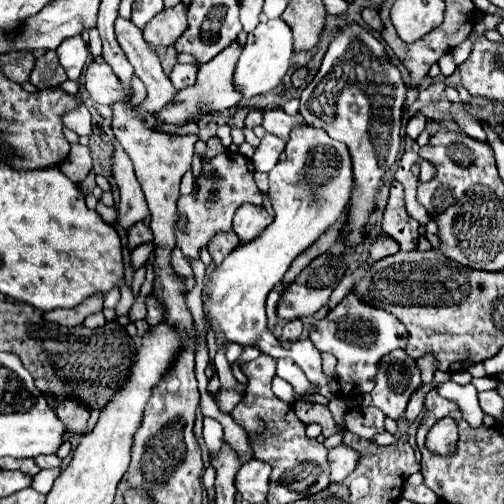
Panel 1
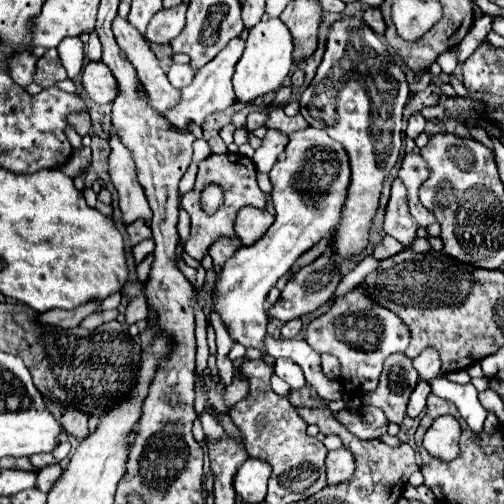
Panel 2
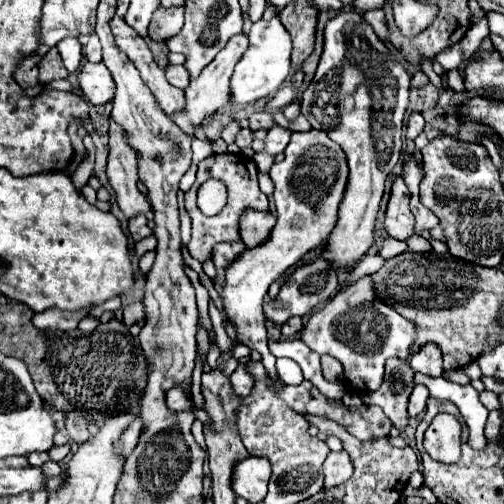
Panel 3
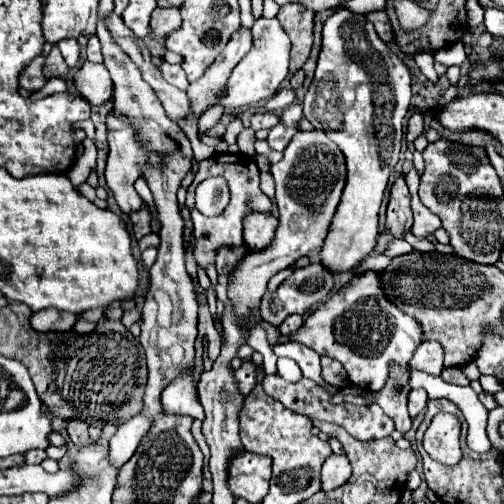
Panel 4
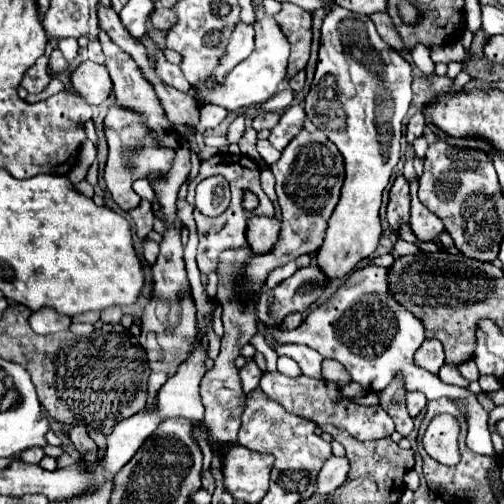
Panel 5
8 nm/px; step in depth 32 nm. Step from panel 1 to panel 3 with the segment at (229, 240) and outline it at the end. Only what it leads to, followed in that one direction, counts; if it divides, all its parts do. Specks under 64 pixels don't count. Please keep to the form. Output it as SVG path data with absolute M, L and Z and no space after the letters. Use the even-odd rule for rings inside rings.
M236 242L236 244L216 244L216 248L212 250L212 260L214 260L214 266L216 266L216 280L214 286L220 286L222 280L224 280L224 270L226 266L244 250L244 244L242 242Z

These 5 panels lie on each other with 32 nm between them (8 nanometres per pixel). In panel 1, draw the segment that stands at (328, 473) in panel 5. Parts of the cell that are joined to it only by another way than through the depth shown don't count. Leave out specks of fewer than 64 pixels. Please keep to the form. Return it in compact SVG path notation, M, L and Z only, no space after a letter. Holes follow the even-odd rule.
M346 444L330 448L328 462L330 462L330 470L332 470L332 474L330 474L332 482L340 482L346 476L350 476L354 472L358 460L360 460L360 454L356 454L356 450L348 448Z

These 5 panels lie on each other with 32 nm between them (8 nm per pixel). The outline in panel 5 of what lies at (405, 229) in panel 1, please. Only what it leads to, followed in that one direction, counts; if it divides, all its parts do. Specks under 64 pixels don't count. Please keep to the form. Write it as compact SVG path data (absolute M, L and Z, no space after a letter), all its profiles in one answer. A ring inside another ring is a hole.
M398 176L390 188L386 220L396 234L402 224L410 224L410 194L408 194L408 180L404 176Z

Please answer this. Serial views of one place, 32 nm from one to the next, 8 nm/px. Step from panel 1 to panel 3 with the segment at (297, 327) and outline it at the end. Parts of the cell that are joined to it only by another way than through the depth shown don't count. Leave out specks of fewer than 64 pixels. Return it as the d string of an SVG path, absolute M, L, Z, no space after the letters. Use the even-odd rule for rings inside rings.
M294 316L294 318L290 318L290 320L282 326L282 336L284 336L284 338L292 338L292 336L296 336L300 330L302 330L302 318L300 318L300 316Z

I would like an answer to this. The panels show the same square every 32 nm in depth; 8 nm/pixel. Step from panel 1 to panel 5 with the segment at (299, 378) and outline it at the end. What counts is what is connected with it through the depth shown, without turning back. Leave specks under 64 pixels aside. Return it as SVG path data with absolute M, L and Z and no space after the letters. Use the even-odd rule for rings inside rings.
M280 356L278 358L278 372L282 372L284 376L290 376L290 378L296 378L298 374L302 374L298 364L292 358L288 358L288 356Z

